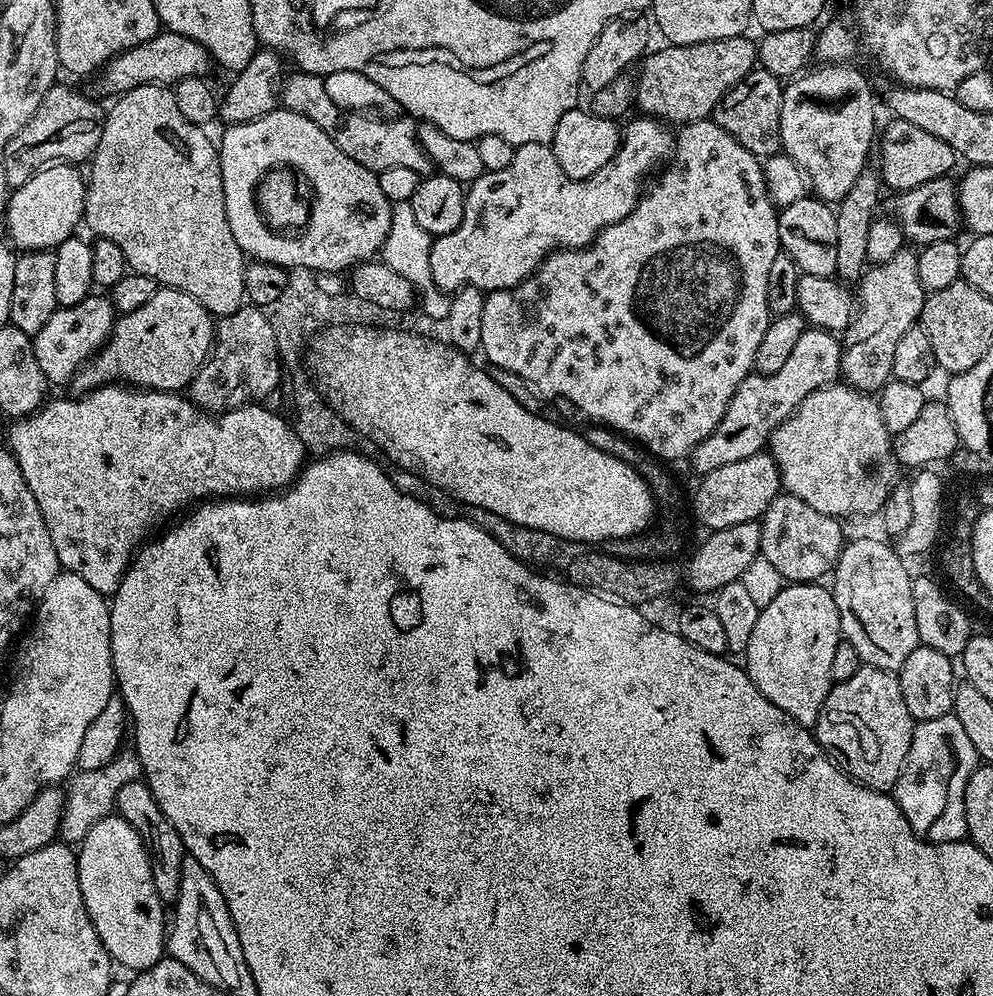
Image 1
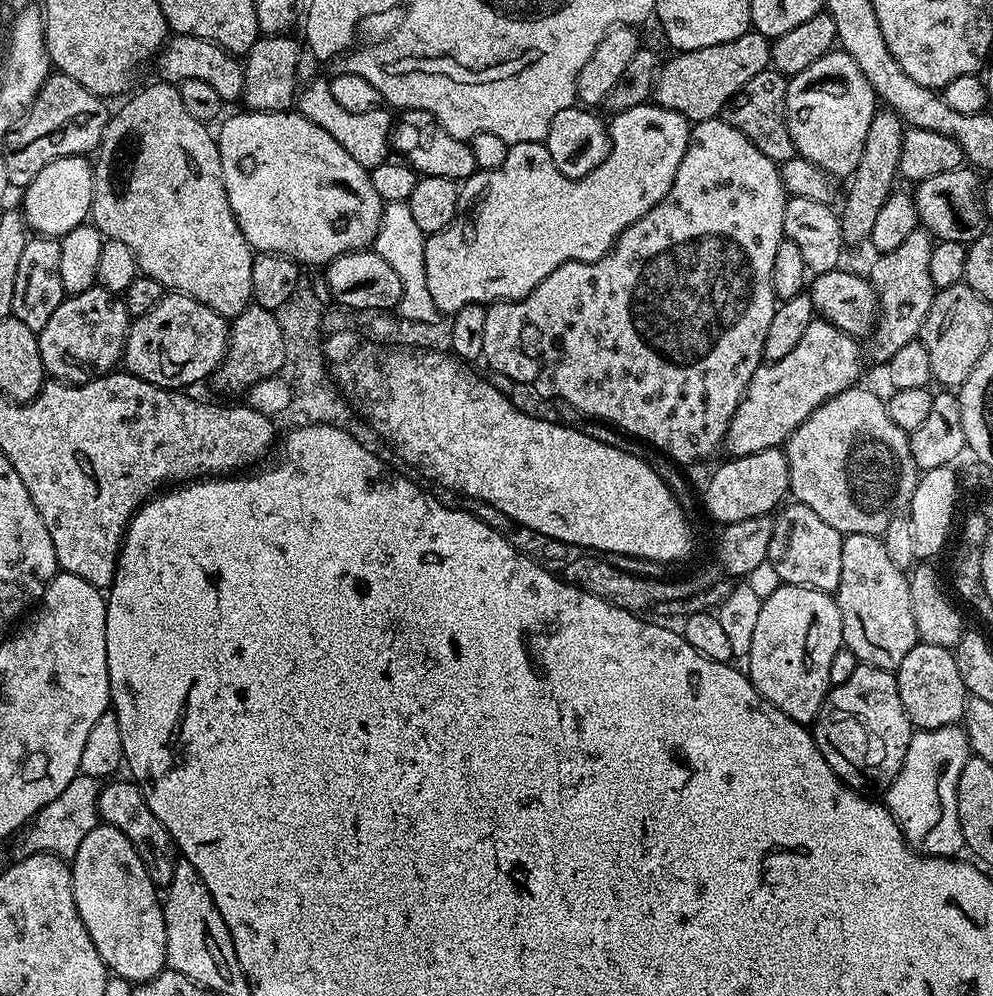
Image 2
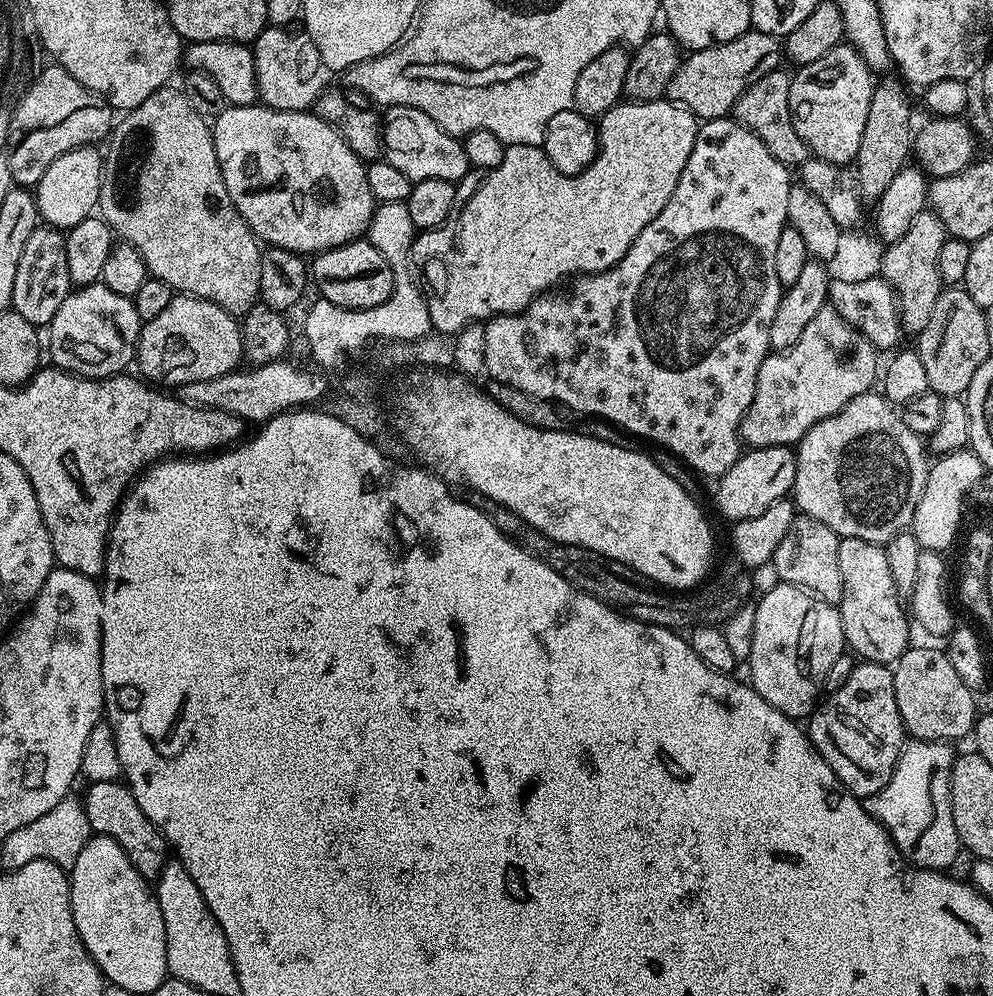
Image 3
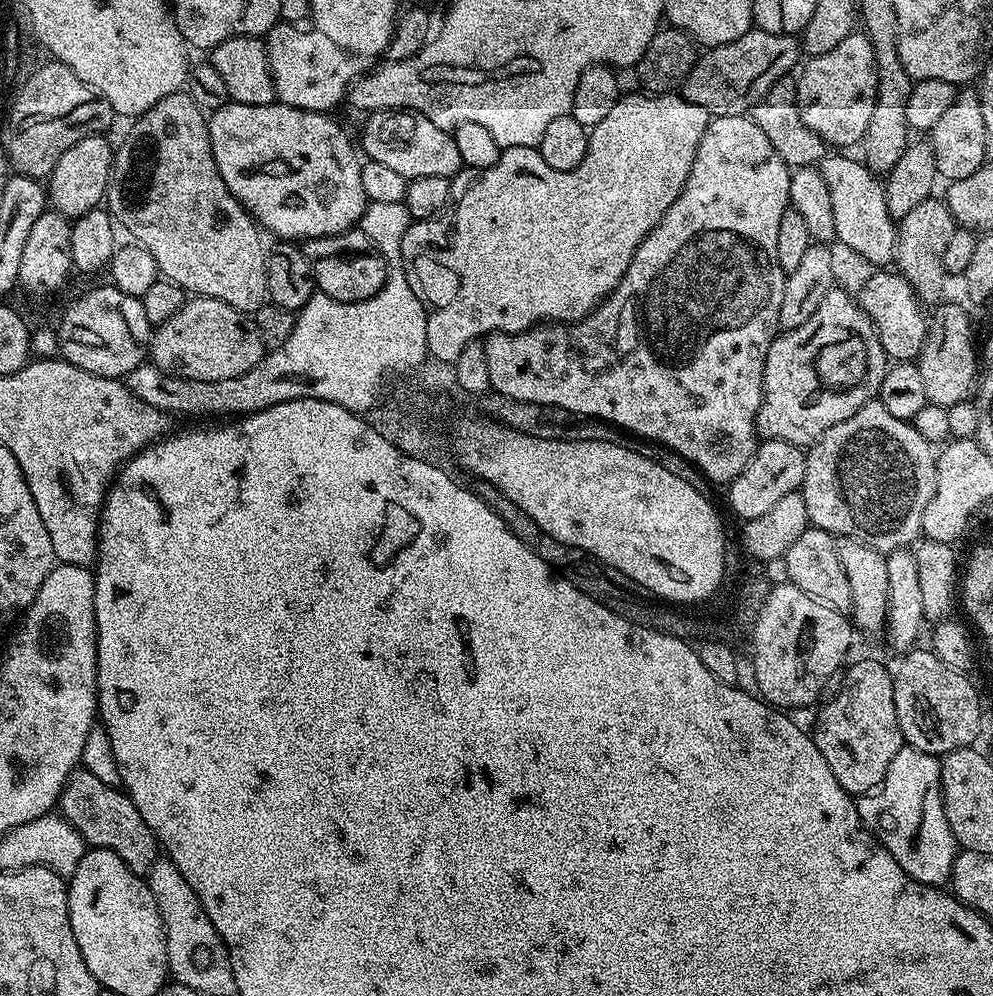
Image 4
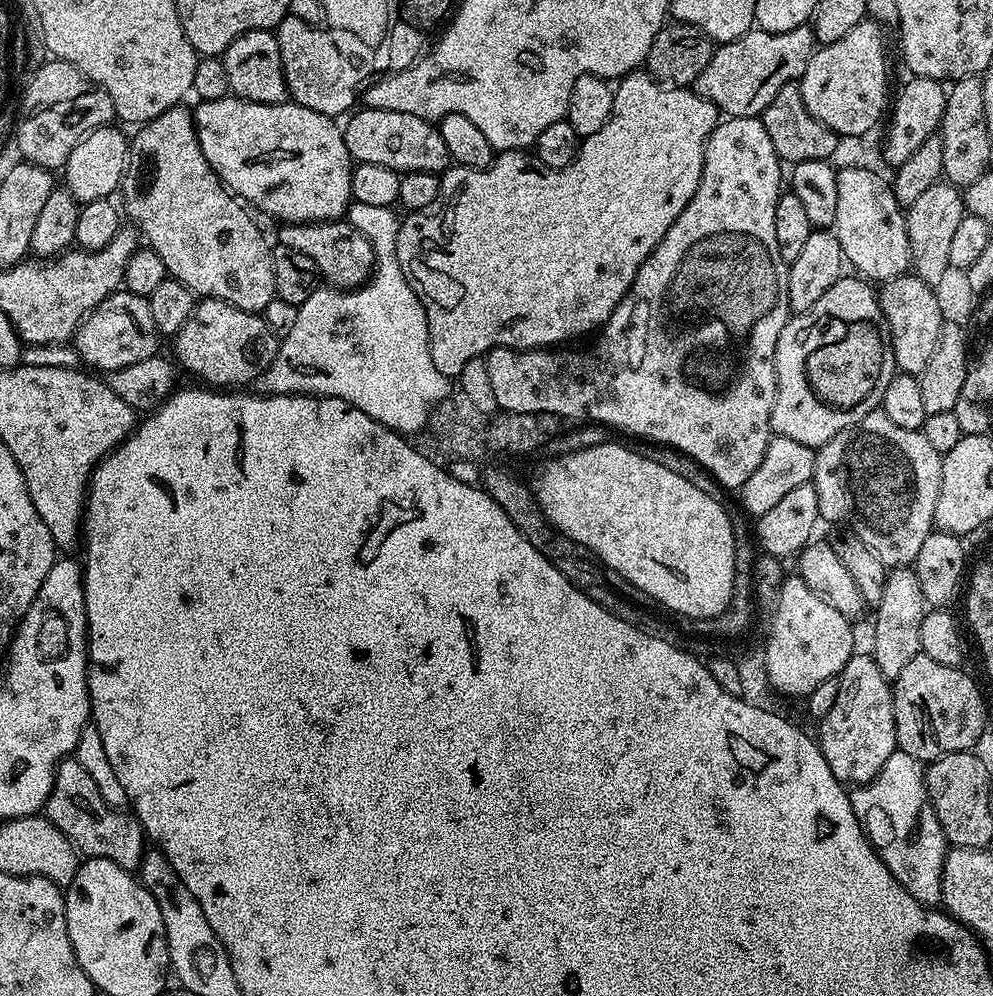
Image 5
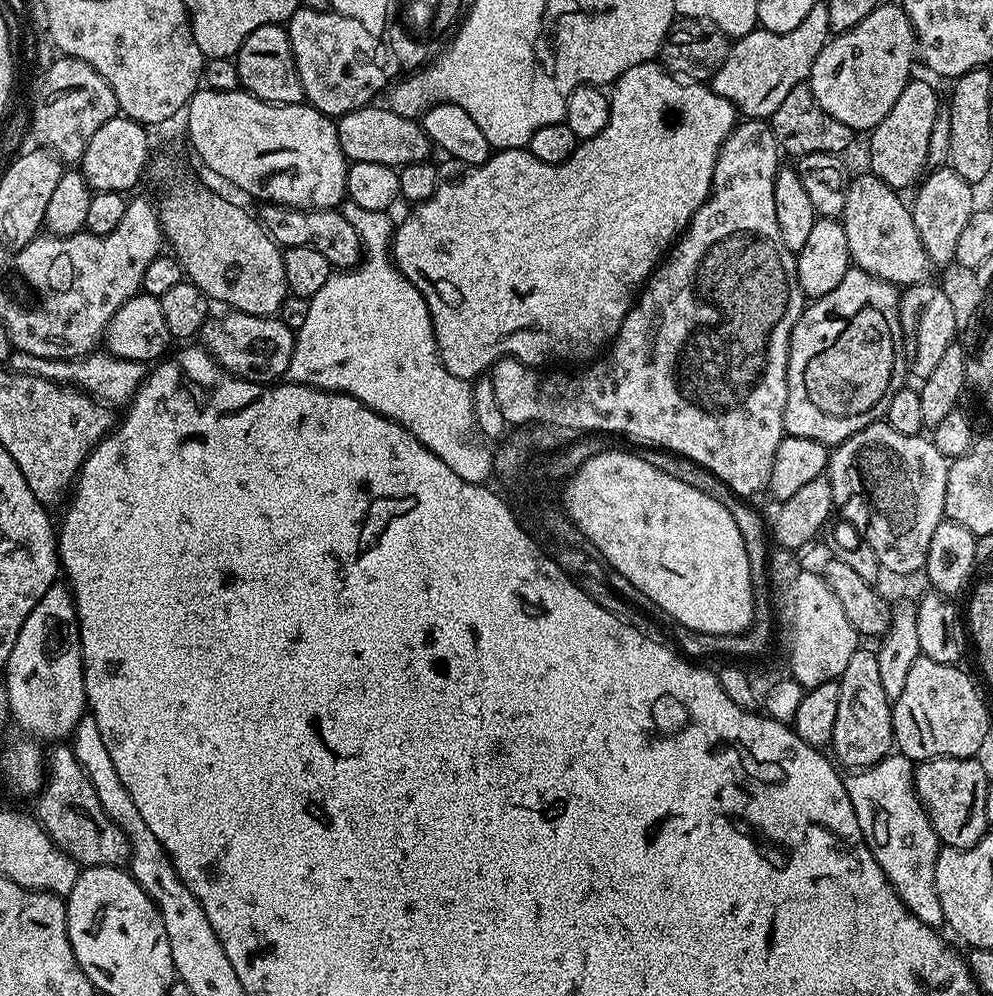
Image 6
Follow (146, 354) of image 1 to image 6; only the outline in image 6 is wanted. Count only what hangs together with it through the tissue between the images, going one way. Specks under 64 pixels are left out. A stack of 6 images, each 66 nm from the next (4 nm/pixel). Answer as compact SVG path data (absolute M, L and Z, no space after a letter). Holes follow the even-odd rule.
M235 310L221 320L209 318L200 327L198 340L221 368L241 380L253 380L265 386L279 381L287 373L290 358L294 354L295 331L276 316L251 316Z

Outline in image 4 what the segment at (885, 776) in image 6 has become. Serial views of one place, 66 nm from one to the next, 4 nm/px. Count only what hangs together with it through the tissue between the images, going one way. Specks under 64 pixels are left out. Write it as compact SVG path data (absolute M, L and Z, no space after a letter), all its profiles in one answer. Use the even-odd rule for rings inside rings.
M902 747L894 754L890 770L880 787L863 793L856 800L856 809L864 827L894 858L903 875L920 884L944 886L951 881L952 867L958 855L958 845L946 822L940 793L941 757L931 756L917 748Z

